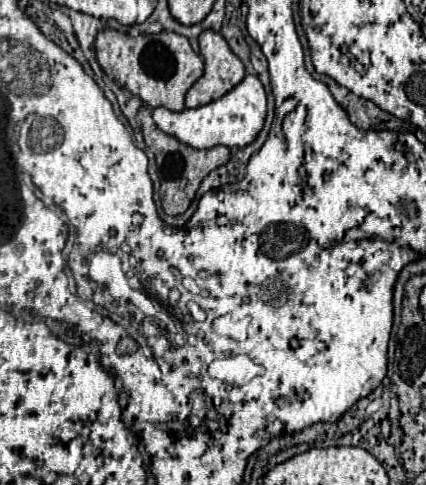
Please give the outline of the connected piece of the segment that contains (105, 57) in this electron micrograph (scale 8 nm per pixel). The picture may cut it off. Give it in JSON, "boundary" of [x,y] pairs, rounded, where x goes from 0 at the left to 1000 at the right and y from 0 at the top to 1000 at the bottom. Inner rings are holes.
{"boundary":[[[239,60],[235,72],[225,72],[221,101],[235,138],[286,179],[352,216],[352,225],[390,221],[399,229],[427,229],[437,188],[479,151],[479,130],[469,113],[460,113],[446,97],[446,85],[432,80],[432,72],[413,72],[399,64],[305,76],[272,60]]]}

